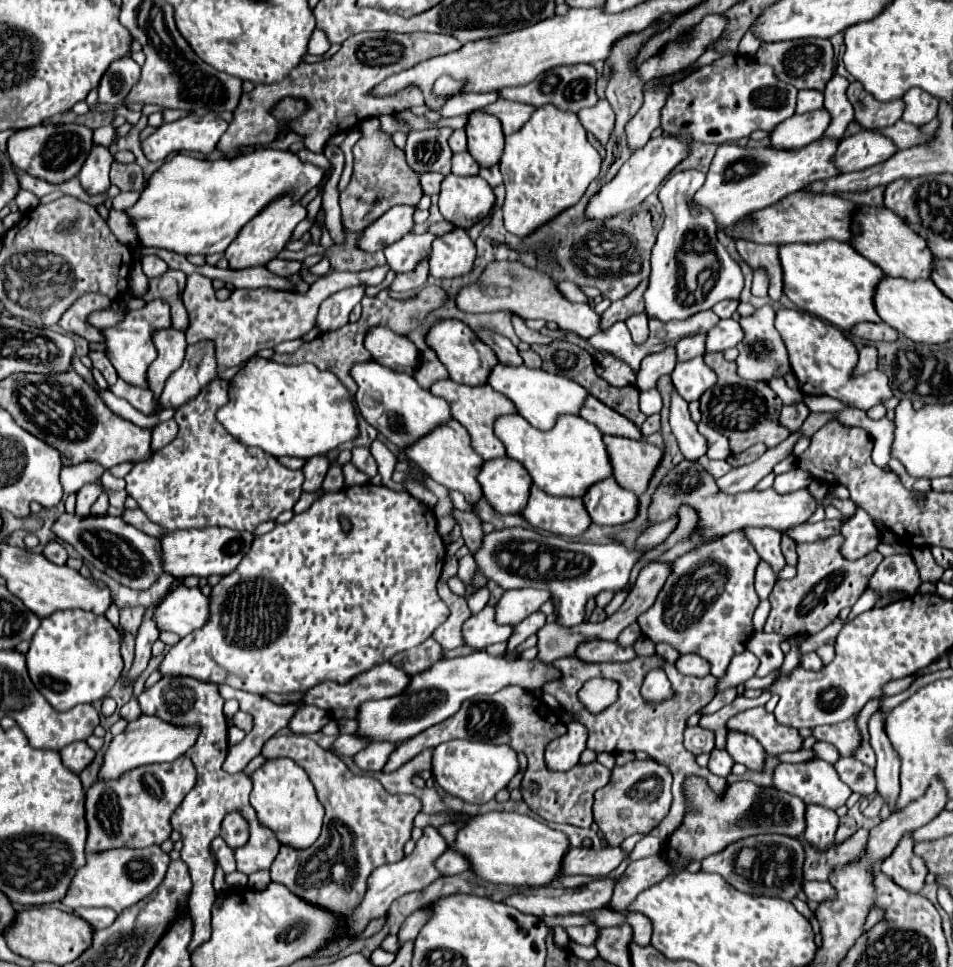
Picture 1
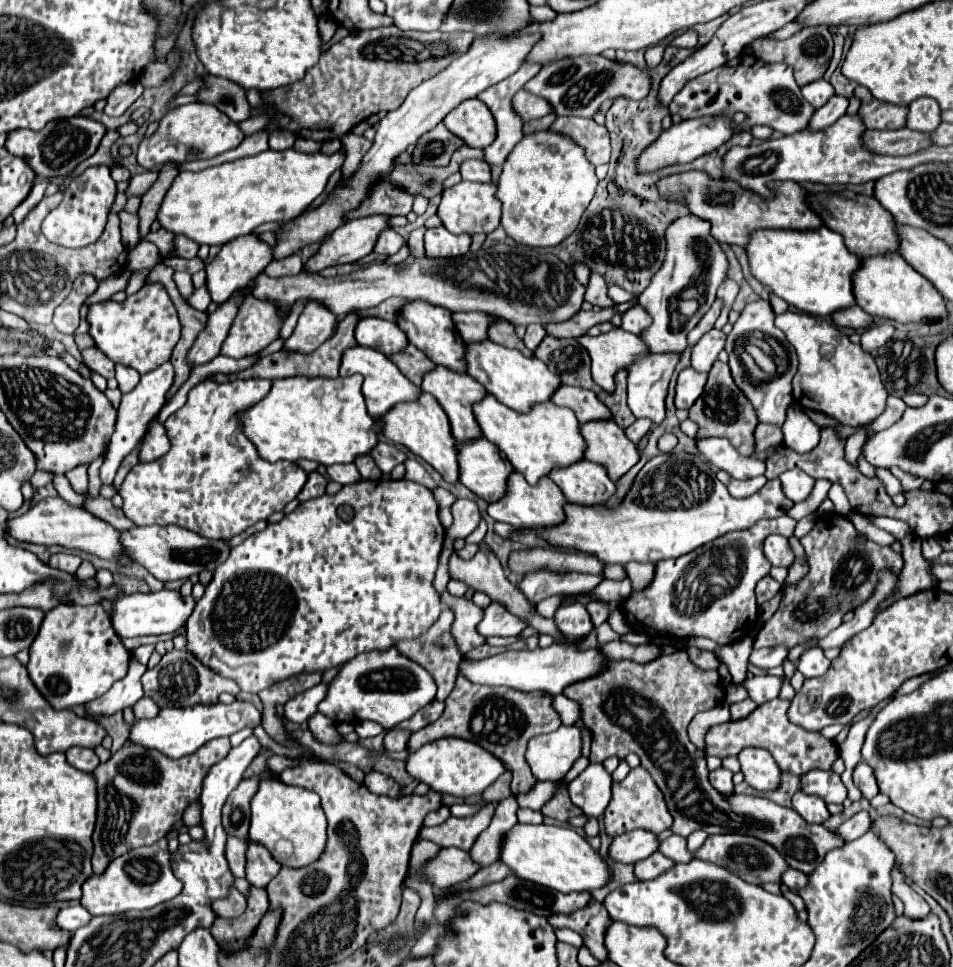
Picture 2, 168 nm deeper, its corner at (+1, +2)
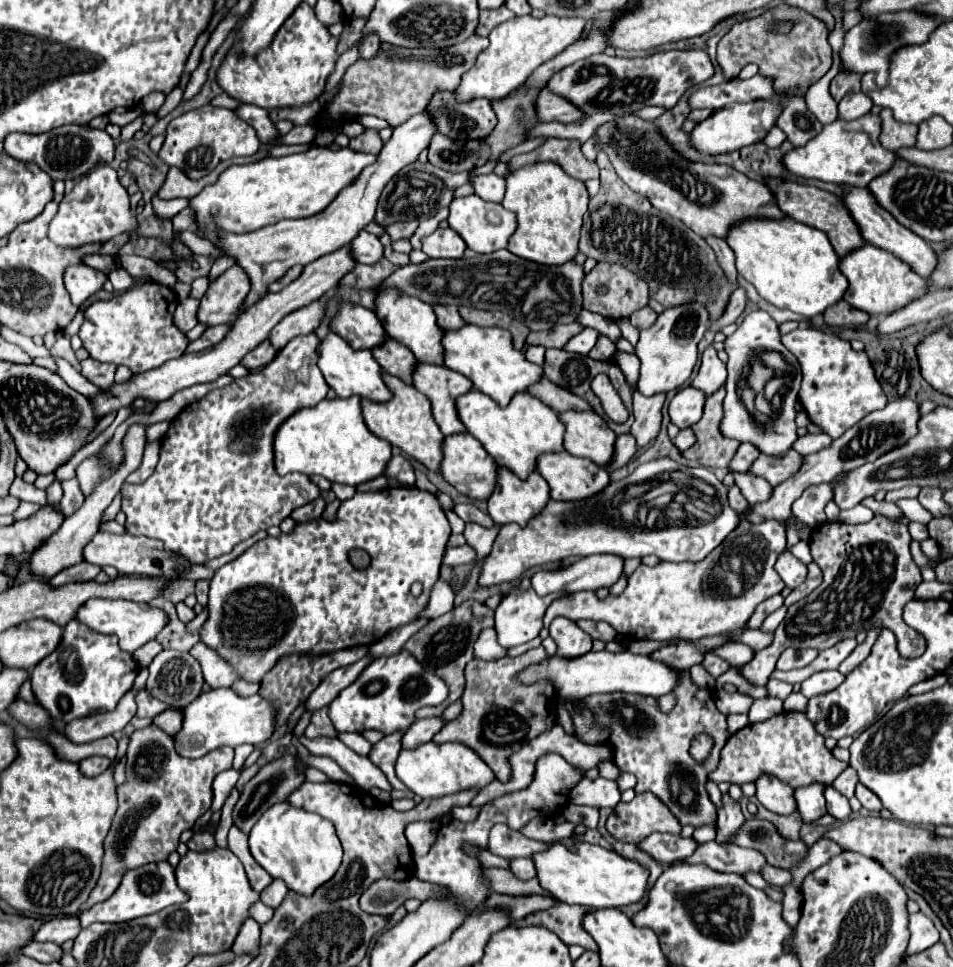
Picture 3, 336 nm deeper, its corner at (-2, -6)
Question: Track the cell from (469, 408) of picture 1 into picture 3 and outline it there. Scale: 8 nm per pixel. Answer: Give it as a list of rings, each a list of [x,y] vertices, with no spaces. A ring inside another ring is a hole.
[[[416,362],[412,384],[430,400],[432,416],[444,436],[464,430],[464,424],[458,420],[454,402],[472,388],[472,382],[466,376],[452,372],[446,366]]]

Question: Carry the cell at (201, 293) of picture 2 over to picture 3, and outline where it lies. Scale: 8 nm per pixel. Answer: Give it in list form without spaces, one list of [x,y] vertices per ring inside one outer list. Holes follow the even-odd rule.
[[[186,298],[178,302],[178,308],[174,312],[174,322],[178,328],[182,328],[182,332],[188,332],[196,326],[196,310],[198,310],[198,300],[194,298]]]

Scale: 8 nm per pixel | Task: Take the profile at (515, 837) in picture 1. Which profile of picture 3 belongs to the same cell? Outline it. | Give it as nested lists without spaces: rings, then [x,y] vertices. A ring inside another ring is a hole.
[[[580,842],[574,852],[562,844],[552,844],[546,852],[534,854],[532,860],[536,864],[540,884],[548,892],[552,892],[556,900],[588,908],[620,908],[640,902],[650,876],[646,866],[620,856],[614,850],[606,850],[602,846],[594,846],[588,842]]]

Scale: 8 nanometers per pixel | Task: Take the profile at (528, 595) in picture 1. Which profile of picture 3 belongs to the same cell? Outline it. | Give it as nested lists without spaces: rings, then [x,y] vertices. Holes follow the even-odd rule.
[[[586,556],[572,566],[556,572],[540,570],[532,576],[532,588],[546,596],[550,592],[580,592],[598,590],[602,586],[610,588],[622,574],[624,560],[620,556]]]

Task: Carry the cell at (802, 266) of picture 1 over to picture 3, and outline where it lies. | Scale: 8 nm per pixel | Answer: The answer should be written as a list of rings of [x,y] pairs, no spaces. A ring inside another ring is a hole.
[[[788,216],[784,220],[744,220],[728,232],[726,242],[734,250],[738,274],[778,308],[812,318],[842,300],[848,288],[848,280],[838,268],[840,258],[828,236]]]

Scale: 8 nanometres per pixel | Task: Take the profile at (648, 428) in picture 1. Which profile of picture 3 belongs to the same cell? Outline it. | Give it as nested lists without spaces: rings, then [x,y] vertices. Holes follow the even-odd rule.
[[[630,434],[618,436],[618,438],[616,438],[616,452],[612,454],[612,460],[610,460],[610,464],[608,464],[608,472],[612,474],[614,470],[626,466],[626,464],[632,460],[632,456],[636,454],[636,450],[638,450],[638,448],[636,448],[636,440],[634,440]]]

